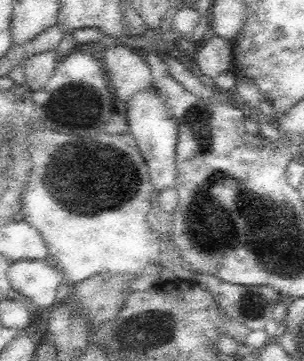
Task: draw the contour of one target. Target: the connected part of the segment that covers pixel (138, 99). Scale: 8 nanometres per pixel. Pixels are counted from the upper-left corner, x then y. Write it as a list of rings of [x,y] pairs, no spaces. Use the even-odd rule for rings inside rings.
[[[147,86],[143,90],[139,90],[137,94],[133,94],[127,100],[127,120],[128,131],[135,137],[135,142],[141,151],[142,157],[145,159],[148,166],[148,175],[150,181],[156,192],[167,190],[167,188],[175,188],[175,181],[177,180],[177,167],[176,167],[176,144],[178,143],[178,122],[171,116],[171,108],[165,102],[162,96],[159,96],[158,91],[153,86]]]

